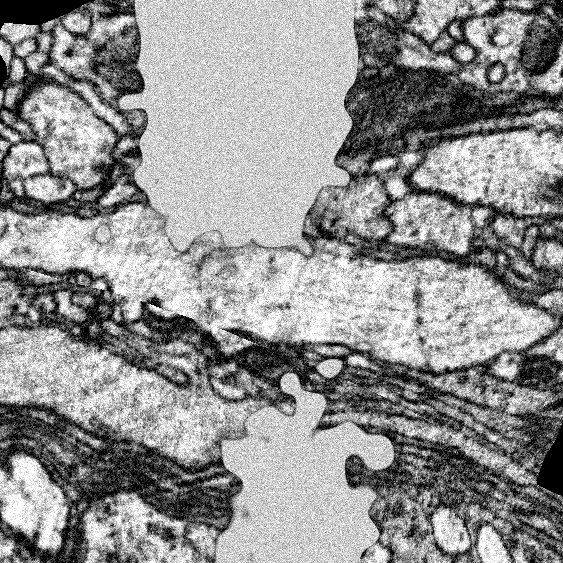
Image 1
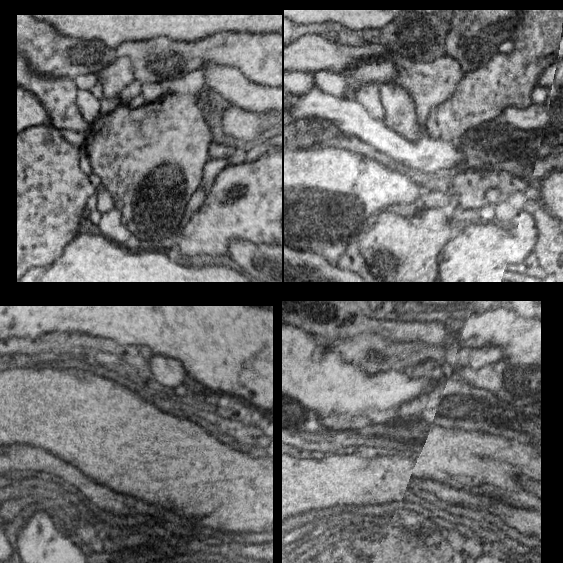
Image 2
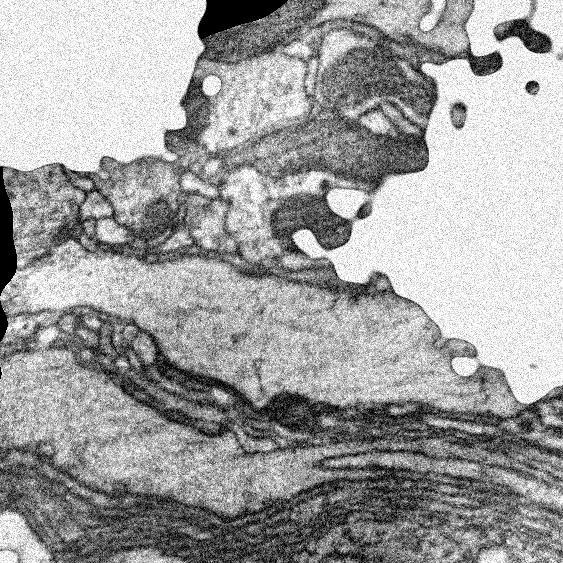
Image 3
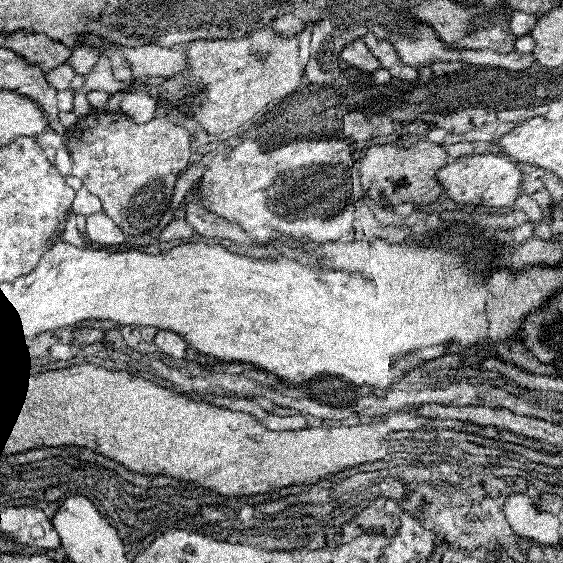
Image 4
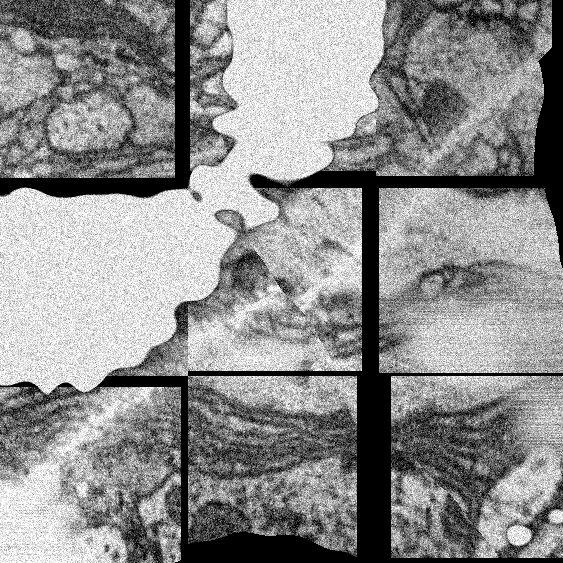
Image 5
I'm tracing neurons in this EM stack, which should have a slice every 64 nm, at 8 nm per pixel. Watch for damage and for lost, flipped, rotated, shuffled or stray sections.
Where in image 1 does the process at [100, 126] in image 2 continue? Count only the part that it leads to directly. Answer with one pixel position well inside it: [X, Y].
[77, 140]

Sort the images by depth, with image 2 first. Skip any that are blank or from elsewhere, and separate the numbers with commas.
2, 5, 4, 3, 1

